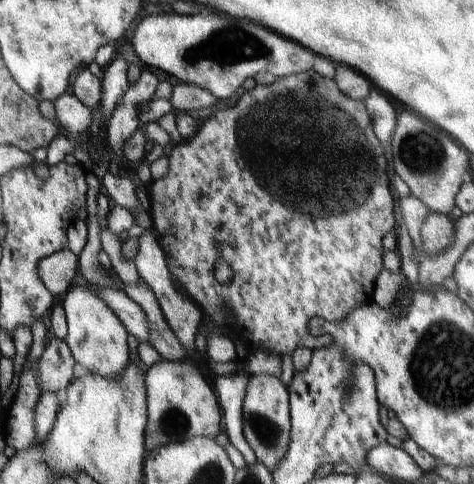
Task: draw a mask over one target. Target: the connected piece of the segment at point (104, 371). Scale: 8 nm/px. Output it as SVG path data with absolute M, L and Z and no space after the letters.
M90 284L76 285L66 292L62 307L67 319L65 342L71 349L74 359L86 369L102 377L121 376L126 364L130 362L127 329L106 305L105 301L93 290Z

